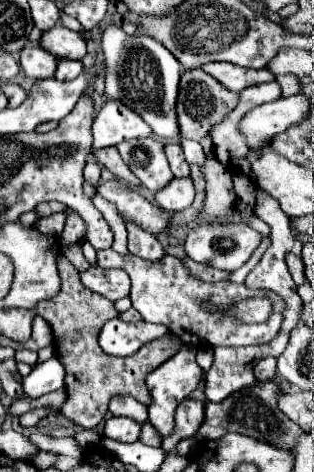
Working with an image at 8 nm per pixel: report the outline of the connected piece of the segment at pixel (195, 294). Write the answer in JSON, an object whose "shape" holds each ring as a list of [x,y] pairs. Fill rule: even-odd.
{"shape":[[[102,249],[96,255],[96,261],[102,269],[124,269],[132,281],[130,287],[130,301],[132,307],[142,315],[148,323],[160,323],[166,325],[174,335],[182,339],[184,345],[190,347],[216,347],[216,345],[262,345],[276,337],[280,331],[280,323],[283,321],[282,311],[284,303],[276,293],[271,291],[253,291],[246,285],[234,285],[228,281],[218,283],[204,283],[190,275],[190,271],[182,265],[180,259],[164,255],[160,261],[144,261],[134,255],[118,255],[112,249]],[[253,294],[263,294],[273,302],[273,313],[264,323],[238,323],[238,319],[224,315],[228,307],[234,303],[248,299]],[[204,303],[210,303],[216,307],[216,311],[210,311],[204,307]]]}

